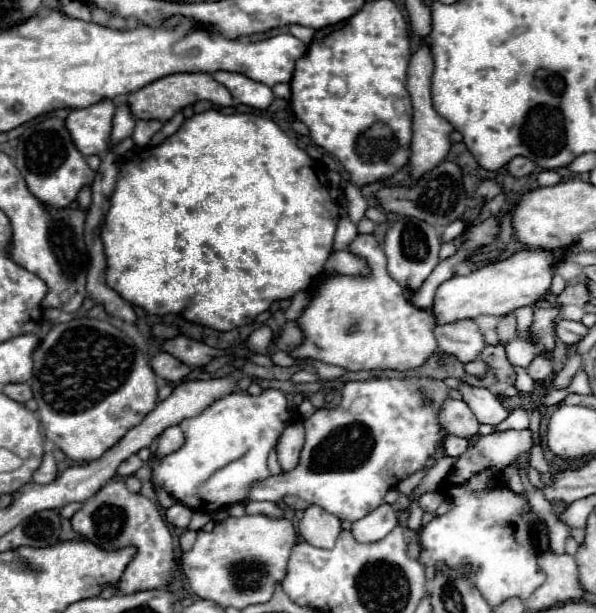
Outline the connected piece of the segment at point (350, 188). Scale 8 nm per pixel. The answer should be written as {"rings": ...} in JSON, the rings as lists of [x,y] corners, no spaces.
{"rings":[[[348,183],[346,185],[346,199],[348,199],[348,217],[350,217],[350,221],[358,223],[364,217],[366,209],[368,209],[366,197],[362,195],[362,191],[356,185]]]}

